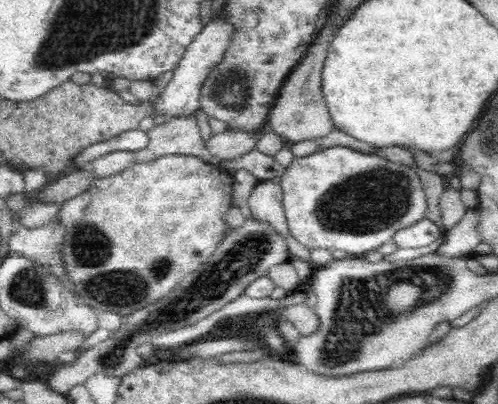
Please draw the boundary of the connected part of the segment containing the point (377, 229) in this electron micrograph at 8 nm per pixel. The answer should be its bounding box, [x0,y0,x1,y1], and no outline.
[280,147,428,256]

